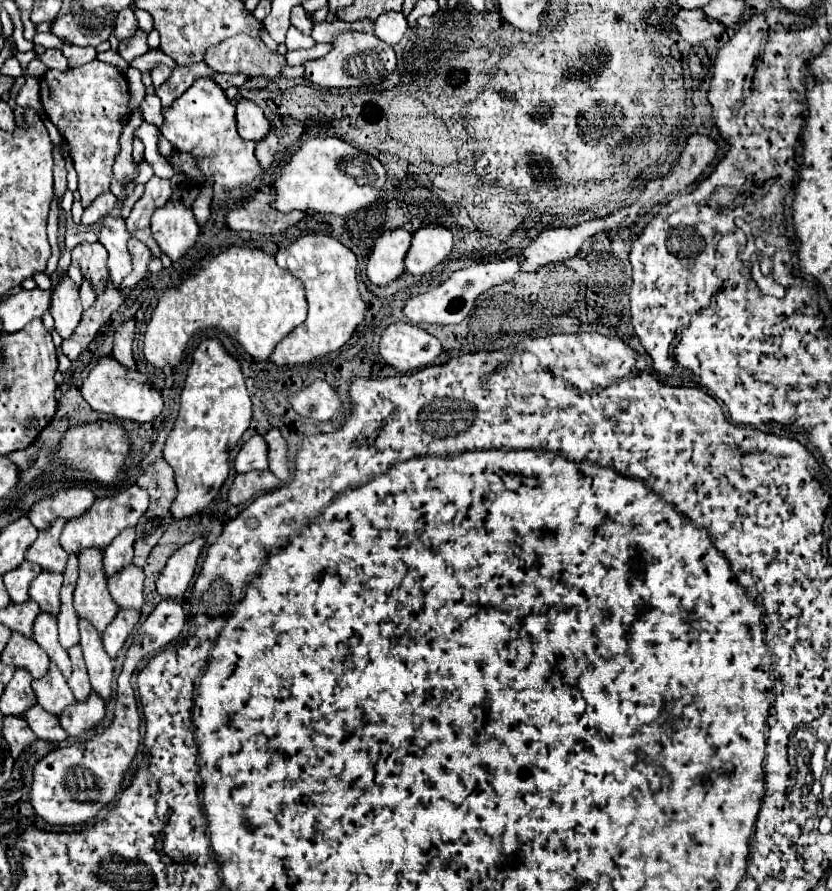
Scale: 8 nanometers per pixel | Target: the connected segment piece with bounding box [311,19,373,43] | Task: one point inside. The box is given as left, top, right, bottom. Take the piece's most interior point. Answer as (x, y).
(323, 32)

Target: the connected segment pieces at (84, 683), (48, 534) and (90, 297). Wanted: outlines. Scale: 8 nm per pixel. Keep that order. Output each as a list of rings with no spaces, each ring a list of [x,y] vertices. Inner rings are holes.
[[[73,645],[69,649],[69,657],[73,661],[73,673],[67,679],[73,695],[77,701],[83,701],[89,693],[91,693],[91,683],[89,683],[89,675],[87,675],[87,665],[81,653],[81,645]]]
[[[55,519],[47,529],[41,529],[37,539],[25,553],[25,559],[39,563],[47,571],[63,573],[67,565],[67,551],[63,551],[63,547],[59,545],[61,529],[63,529],[63,519]]]
[[[83,277],[83,283],[81,283],[81,303],[83,303],[83,309],[87,309],[95,301],[95,297],[97,297],[97,293],[93,291],[89,279]]]

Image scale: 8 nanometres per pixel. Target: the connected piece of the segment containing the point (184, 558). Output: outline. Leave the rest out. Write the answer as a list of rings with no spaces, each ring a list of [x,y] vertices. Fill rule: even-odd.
[[[195,539],[187,545],[183,545],[181,549],[177,549],[167,565],[163,567],[155,587],[157,593],[165,599],[179,599],[183,597],[185,589],[189,587],[189,581],[193,579],[195,567],[197,567],[197,559],[201,553],[201,547],[205,545],[205,539]]]

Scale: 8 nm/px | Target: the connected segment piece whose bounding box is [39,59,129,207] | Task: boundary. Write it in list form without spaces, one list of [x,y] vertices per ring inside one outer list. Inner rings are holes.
[[[91,61],[83,67],[77,69],[67,69],[65,73],[61,71],[47,71],[41,79],[41,105],[47,113],[47,119],[59,129],[63,139],[71,145],[71,159],[73,167],[79,175],[79,193],[81,193],[81,203],[83,207],[91,205],[91,201],[101,195],[103,191],[109,191],[109,181],[113,179],[113,161],[115,155],[119,153],[119,135],[123,131],[121,115],[127,111],[127,101],[129,101],[129,87],[127,79],[117,71],[115,67],[101,63],[101,61]]]

